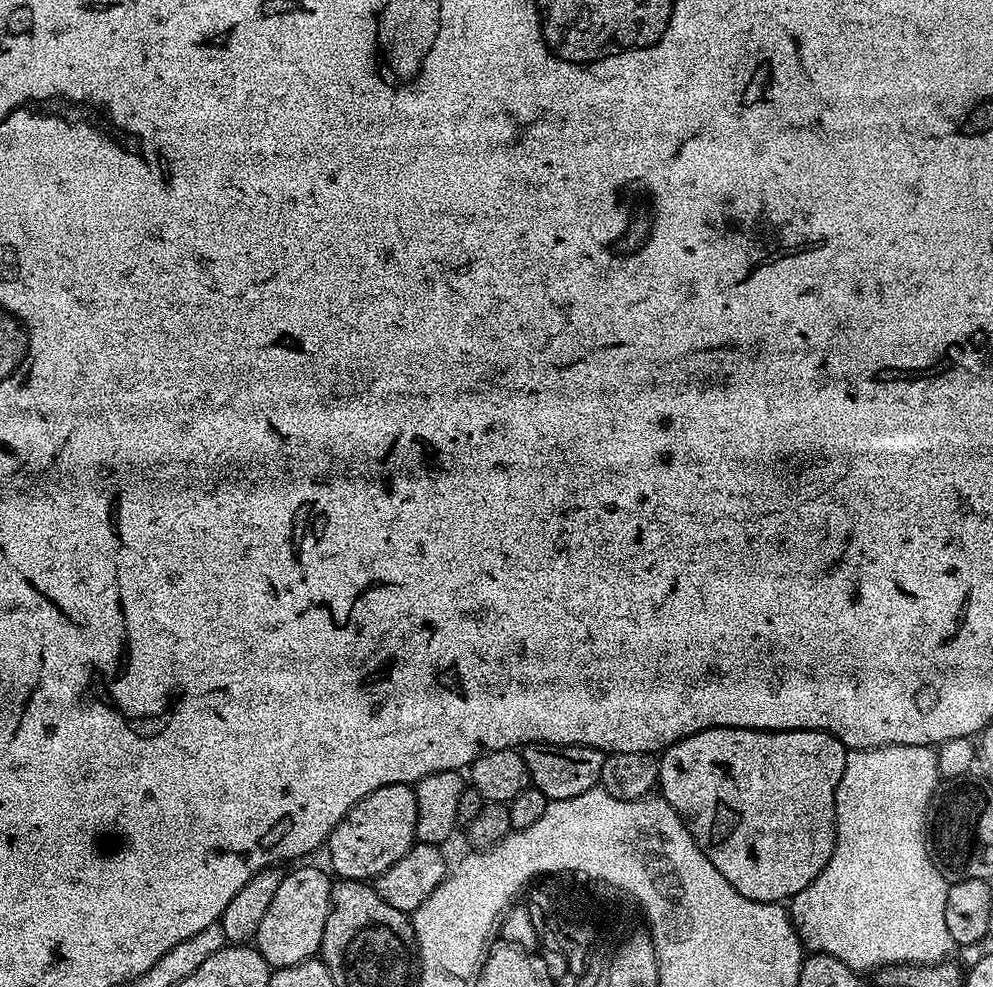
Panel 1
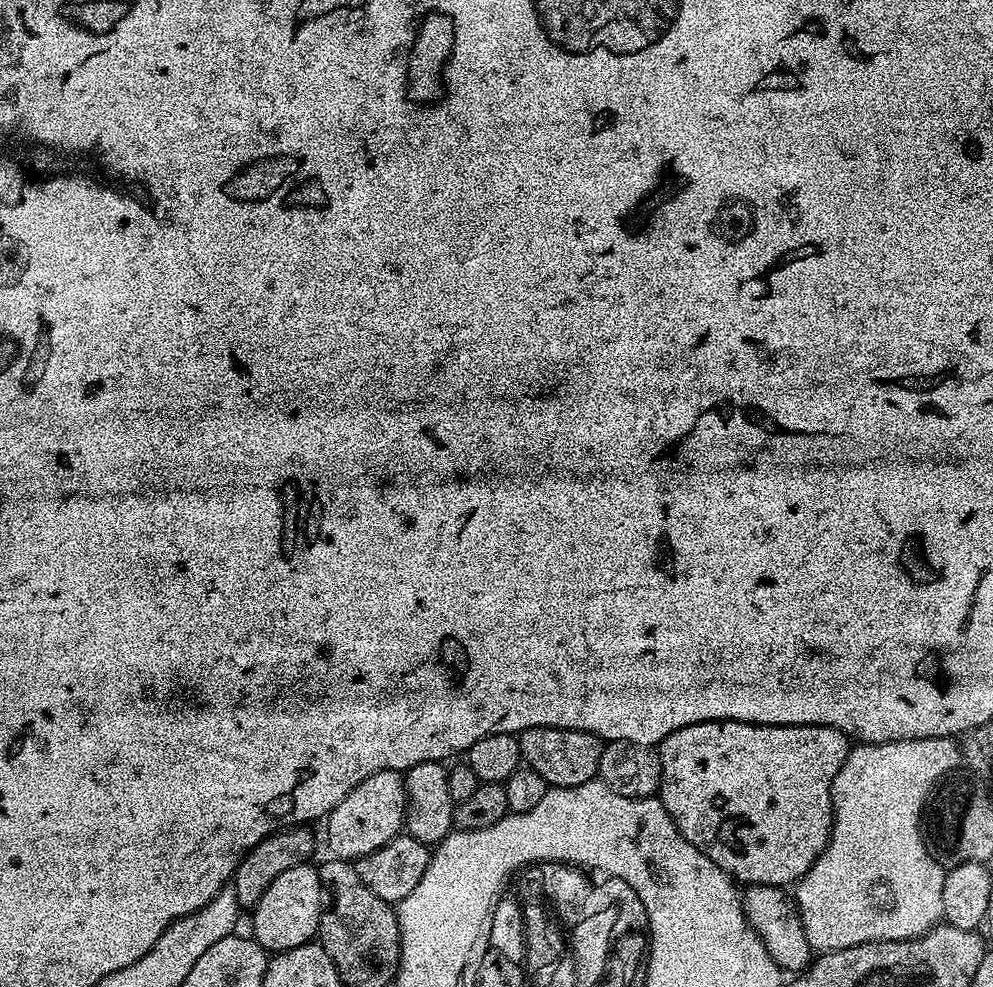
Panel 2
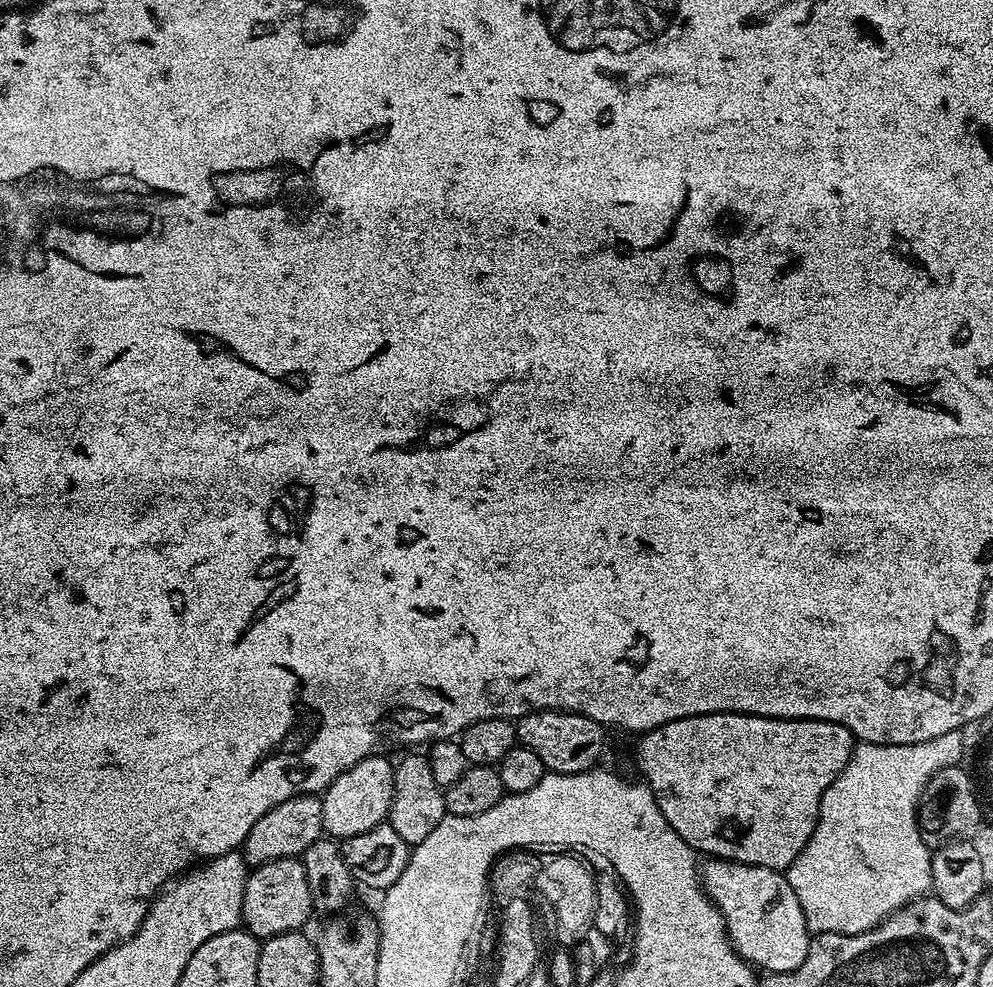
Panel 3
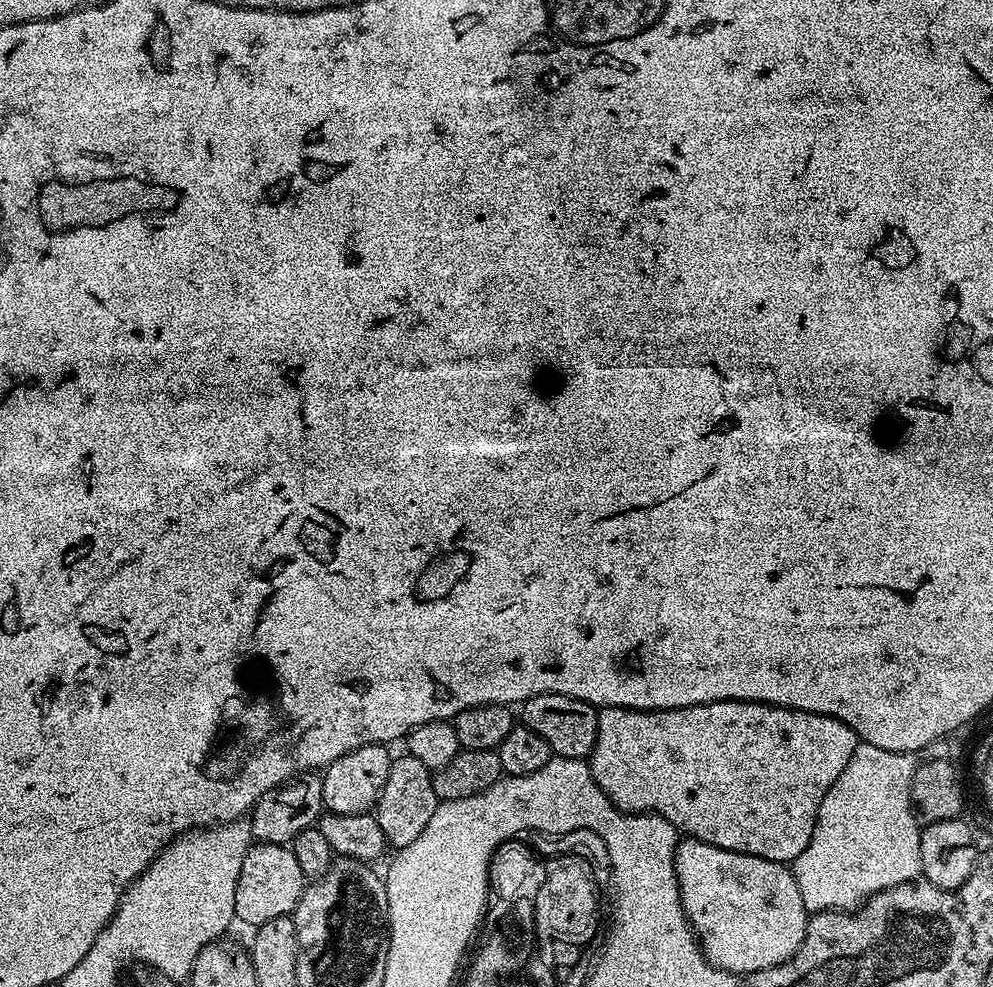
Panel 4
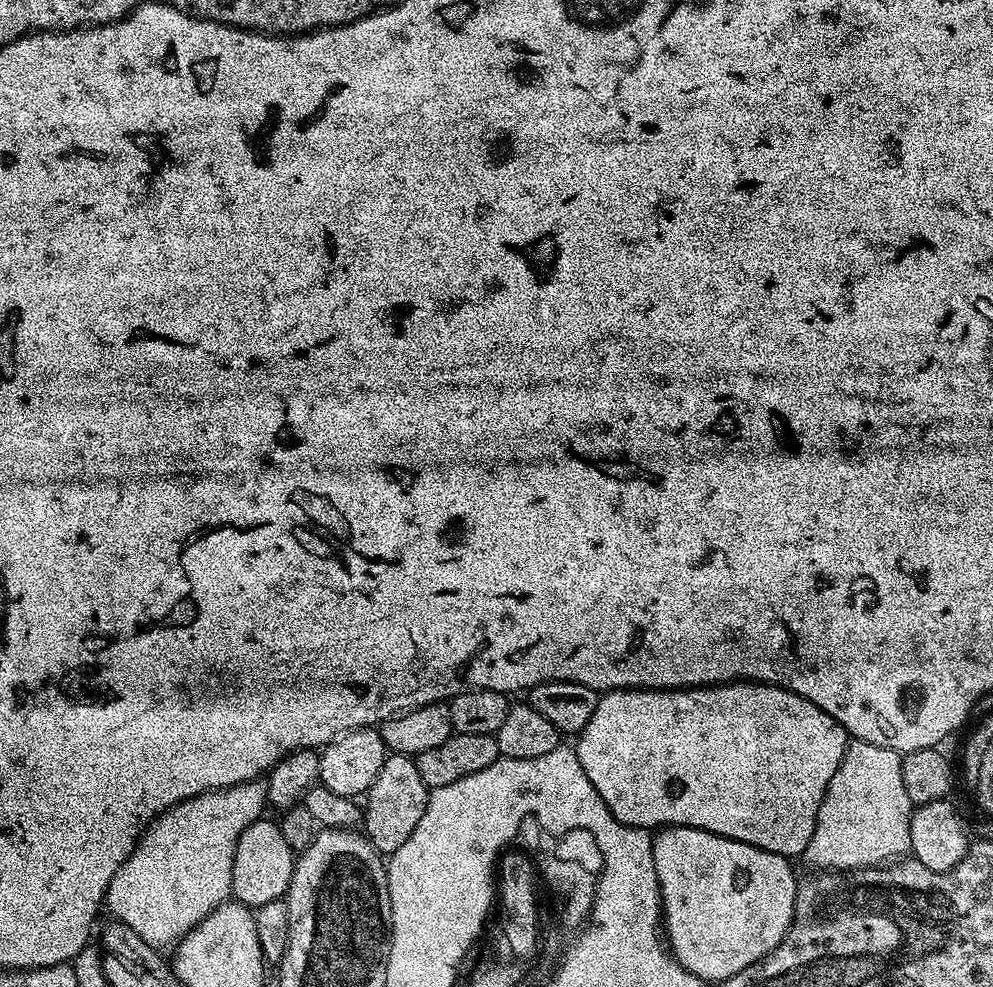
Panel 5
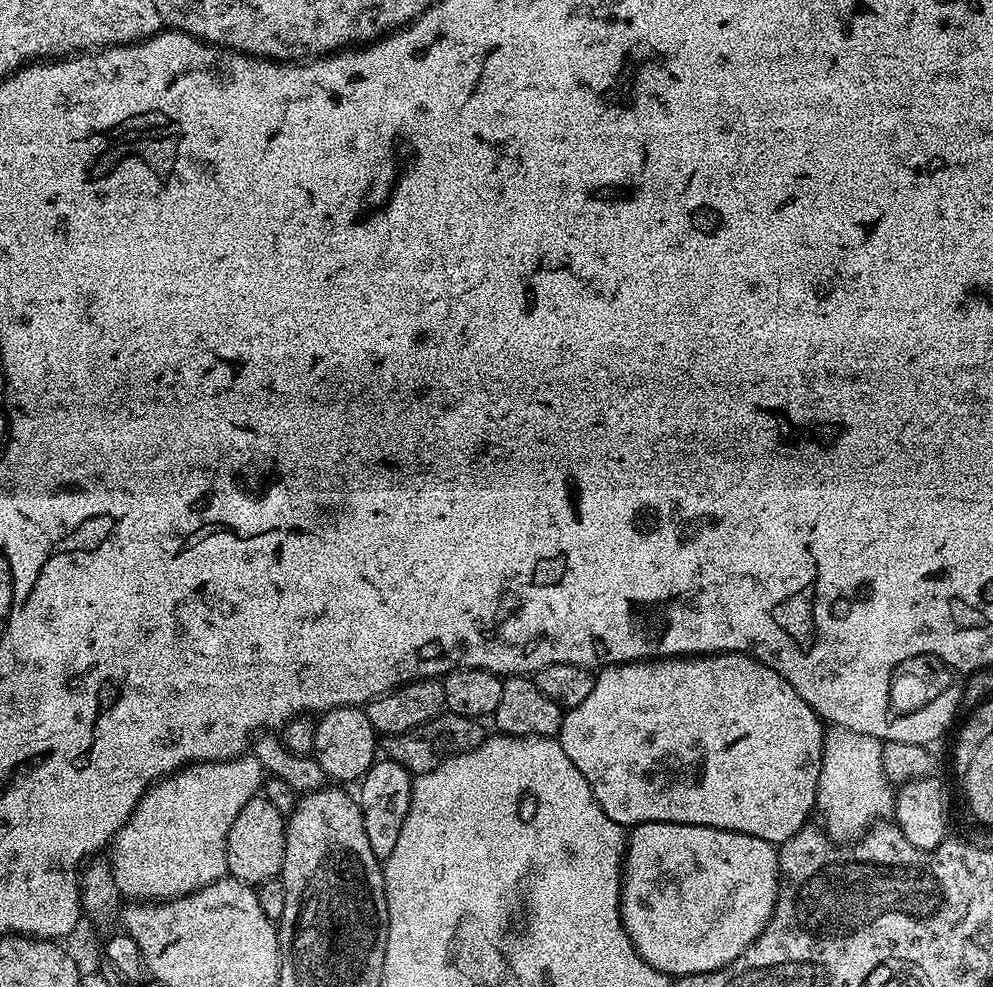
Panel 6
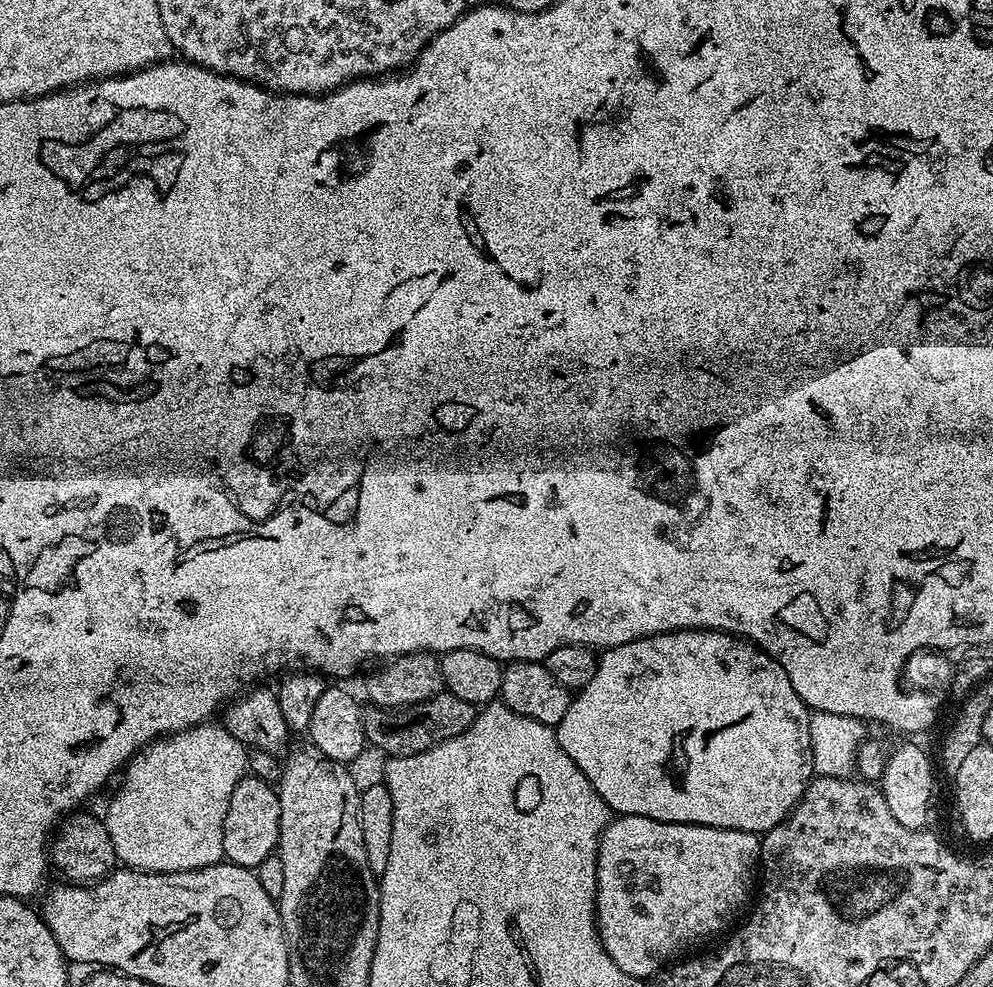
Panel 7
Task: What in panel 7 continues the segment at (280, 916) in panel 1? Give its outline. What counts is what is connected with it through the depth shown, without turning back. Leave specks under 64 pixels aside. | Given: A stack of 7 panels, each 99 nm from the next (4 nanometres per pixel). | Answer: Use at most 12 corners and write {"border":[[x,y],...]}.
{"border":[[245,774],[222,822],[224,860],[255,870],[280,842],[280,794]]}

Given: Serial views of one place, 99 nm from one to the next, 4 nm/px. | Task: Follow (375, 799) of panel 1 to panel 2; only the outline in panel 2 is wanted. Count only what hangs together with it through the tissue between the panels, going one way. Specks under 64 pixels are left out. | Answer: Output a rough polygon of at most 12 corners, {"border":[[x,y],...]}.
{"border":[[370,774],[328,813],[328,848],[355,862],[404,828],[404,777]]}

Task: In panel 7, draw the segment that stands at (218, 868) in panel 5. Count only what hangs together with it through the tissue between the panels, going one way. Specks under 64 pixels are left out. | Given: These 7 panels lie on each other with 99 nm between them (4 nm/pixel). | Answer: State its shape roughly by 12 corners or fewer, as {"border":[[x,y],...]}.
{"border":[[220,722],[153,740],[102,812],[117,861],[224,860],[248,749]]}

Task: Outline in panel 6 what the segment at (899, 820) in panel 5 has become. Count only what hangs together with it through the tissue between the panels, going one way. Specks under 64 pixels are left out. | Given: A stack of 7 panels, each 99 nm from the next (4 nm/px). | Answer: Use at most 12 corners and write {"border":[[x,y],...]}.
{"border":[[833,727],[815,811],[847,846],[893,815],[884,744]]}

